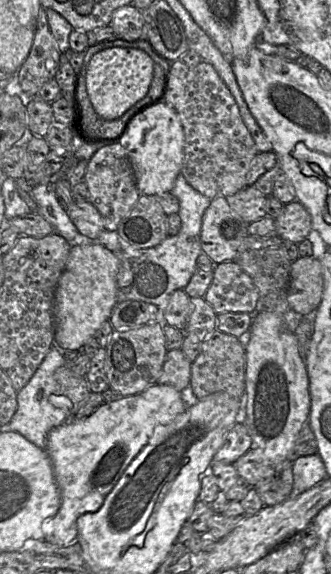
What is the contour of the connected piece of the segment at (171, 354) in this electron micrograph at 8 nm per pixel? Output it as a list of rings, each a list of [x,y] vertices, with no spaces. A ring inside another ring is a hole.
[[[181,348],[168,351],[157,383],[170,385],[179,392],[186,390],[190,385],[191,364]]]

